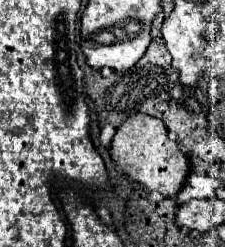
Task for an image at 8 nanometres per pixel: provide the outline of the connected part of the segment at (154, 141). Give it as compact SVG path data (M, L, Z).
M143 112L127 116L127 120L117 128L109 146L109 154L127 176L143 184L147 190L157 190L163 196L179 194L189 172L189 158L181 152L177 142L169 140L169 130L165 128L165 122Z

